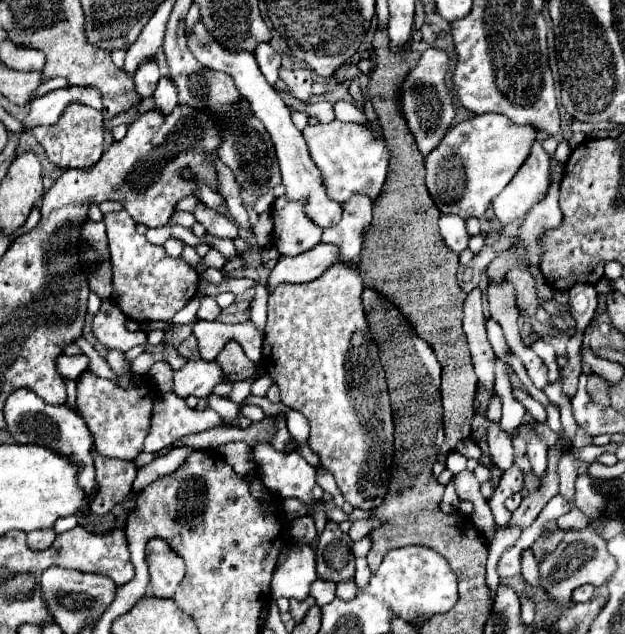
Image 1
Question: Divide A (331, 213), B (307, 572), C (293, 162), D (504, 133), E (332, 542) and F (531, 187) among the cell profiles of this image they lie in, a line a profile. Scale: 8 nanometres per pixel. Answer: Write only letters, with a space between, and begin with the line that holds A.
A C
B
D
E
F

